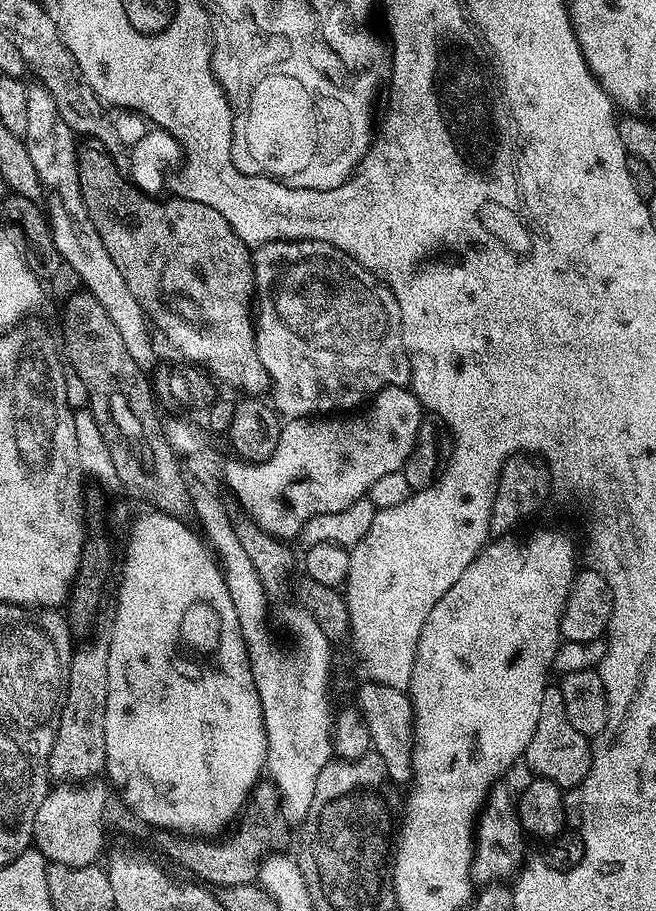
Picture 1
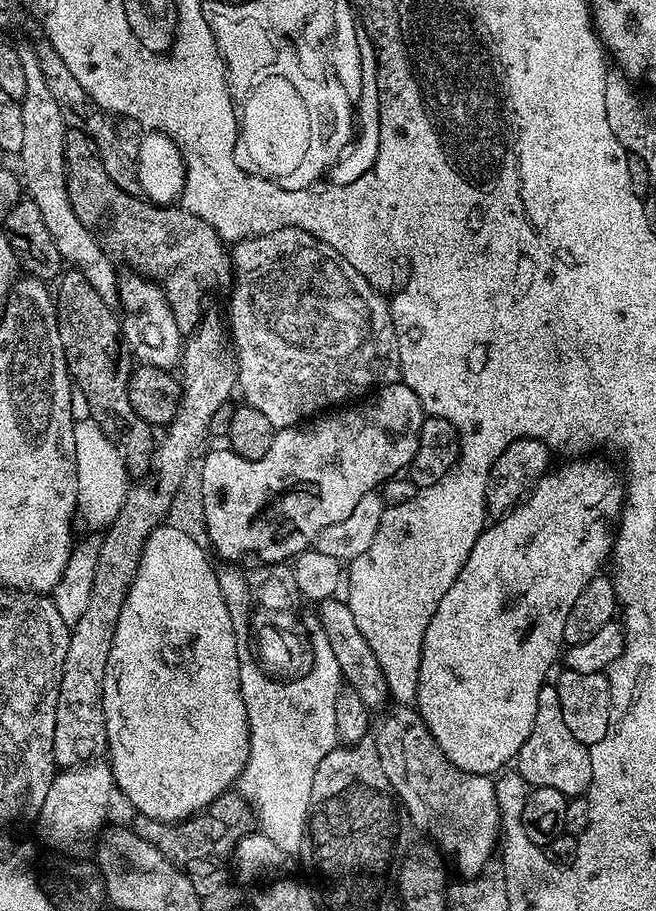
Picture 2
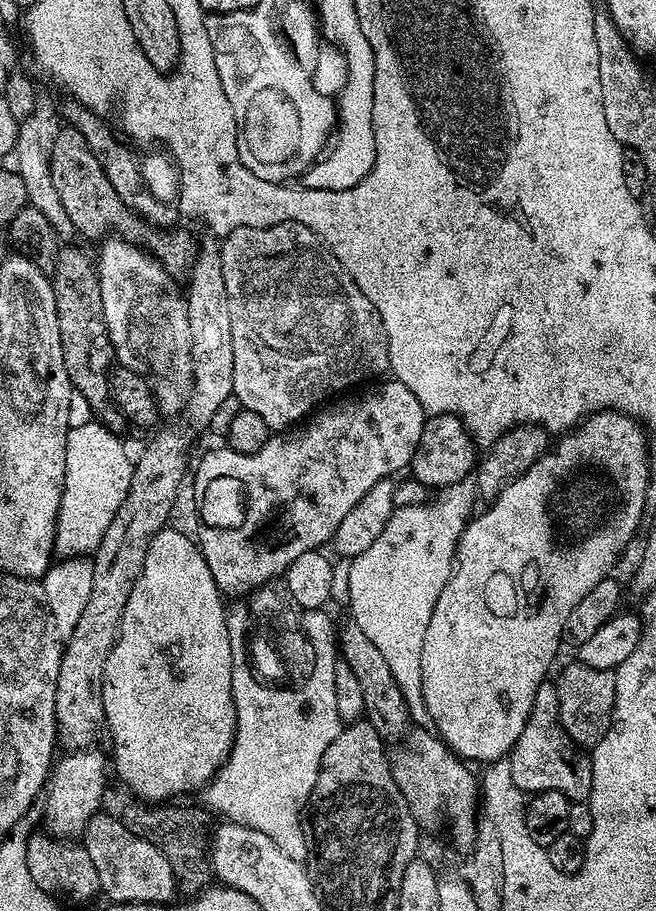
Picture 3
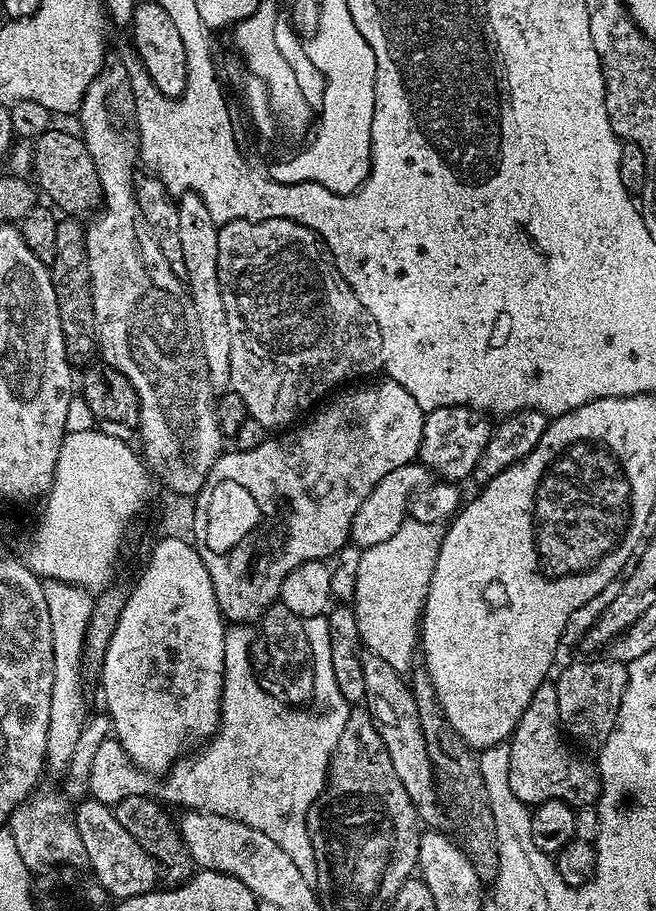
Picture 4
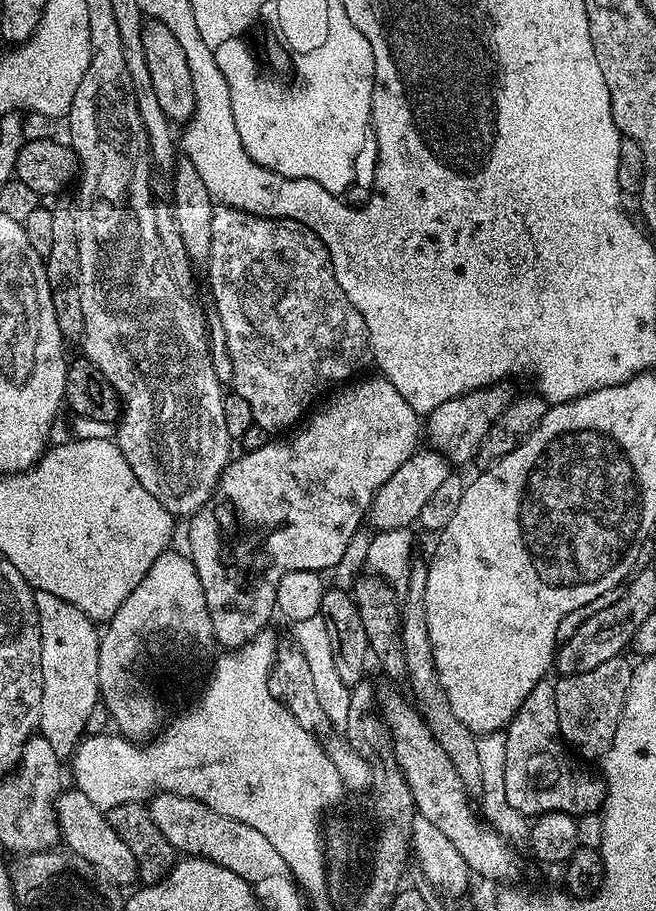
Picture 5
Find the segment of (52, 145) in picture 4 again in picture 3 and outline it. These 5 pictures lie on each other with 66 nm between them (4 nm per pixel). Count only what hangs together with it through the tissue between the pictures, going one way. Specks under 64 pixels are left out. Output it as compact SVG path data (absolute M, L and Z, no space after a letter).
M64 126L59 129L57 137L54 138L49 166L63 209L66 210L70 222L80 236L82 234L104 238L113 228L116 231L113 233L117 237L143 245L173 278L180 278L180 275L183 277L191 269L192 259L195 258L197 250L194 236L192 240L191 234L183 232L180 226L173 227L171 230L149 226L135 212L127 208L122 198L114 194L114 186L110 186L110 178L106 178L102 166L98 166L98 158L94 158L94 154L88 149L88 143L77 128Z

